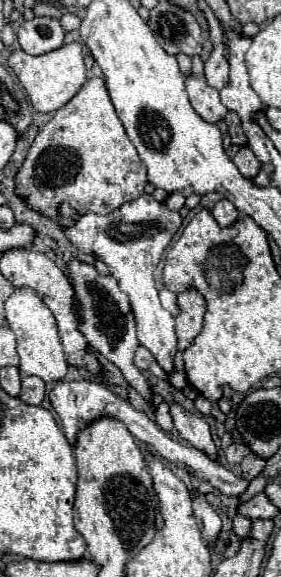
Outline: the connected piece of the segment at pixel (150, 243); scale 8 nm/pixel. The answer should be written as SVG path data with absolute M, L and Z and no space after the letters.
M142 195L116 211L108 215L96 215L96 213L84 213L78 215L74 207L62 203L58 207L58 215L74 219L70 227L62 227L70 243L88 255L94 255L96 259L102 259L112 277L118 281L120 289L130 297L130 307L136 319L138 329L138 341L154 355L158 365L170 373L176 347L176 331L174 331L174 317L160 305L158 289L154 285L154 269L160 261L162 251L176 235L178 227L182 225L182 217L176 211L170 211L164 203L158 203L152 195Z

